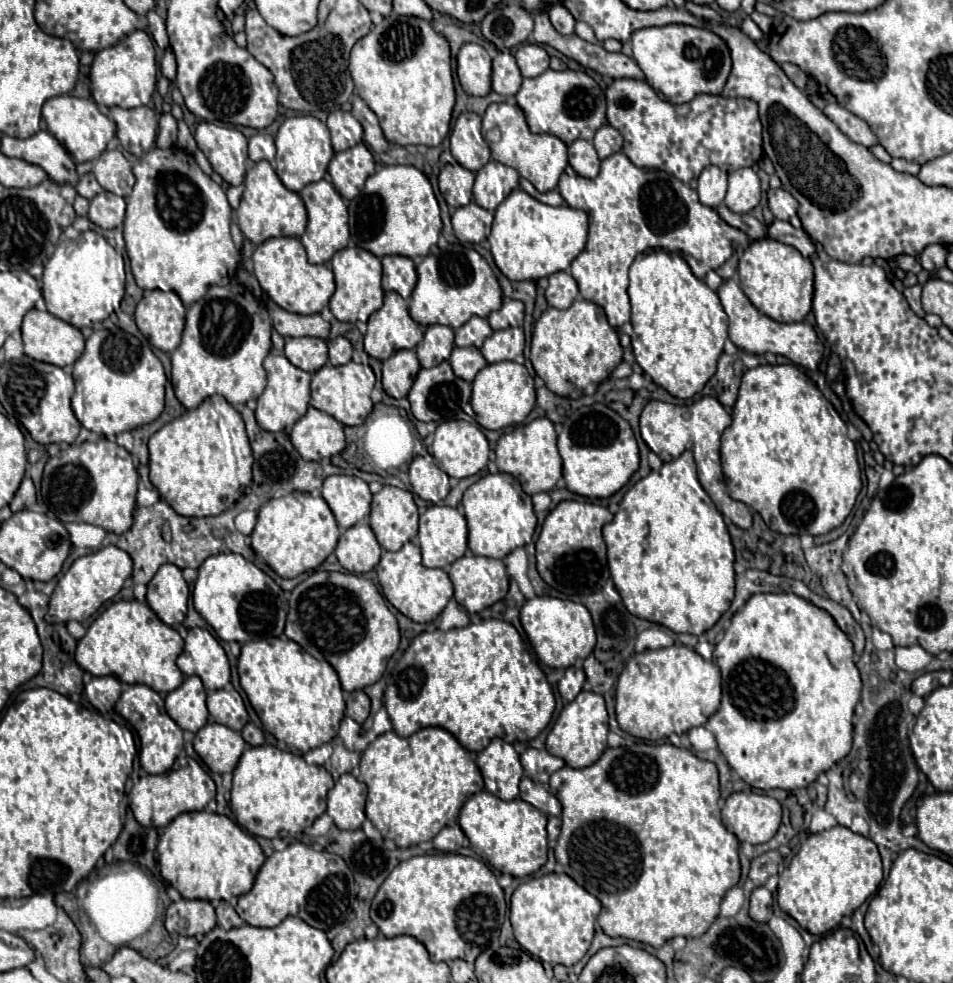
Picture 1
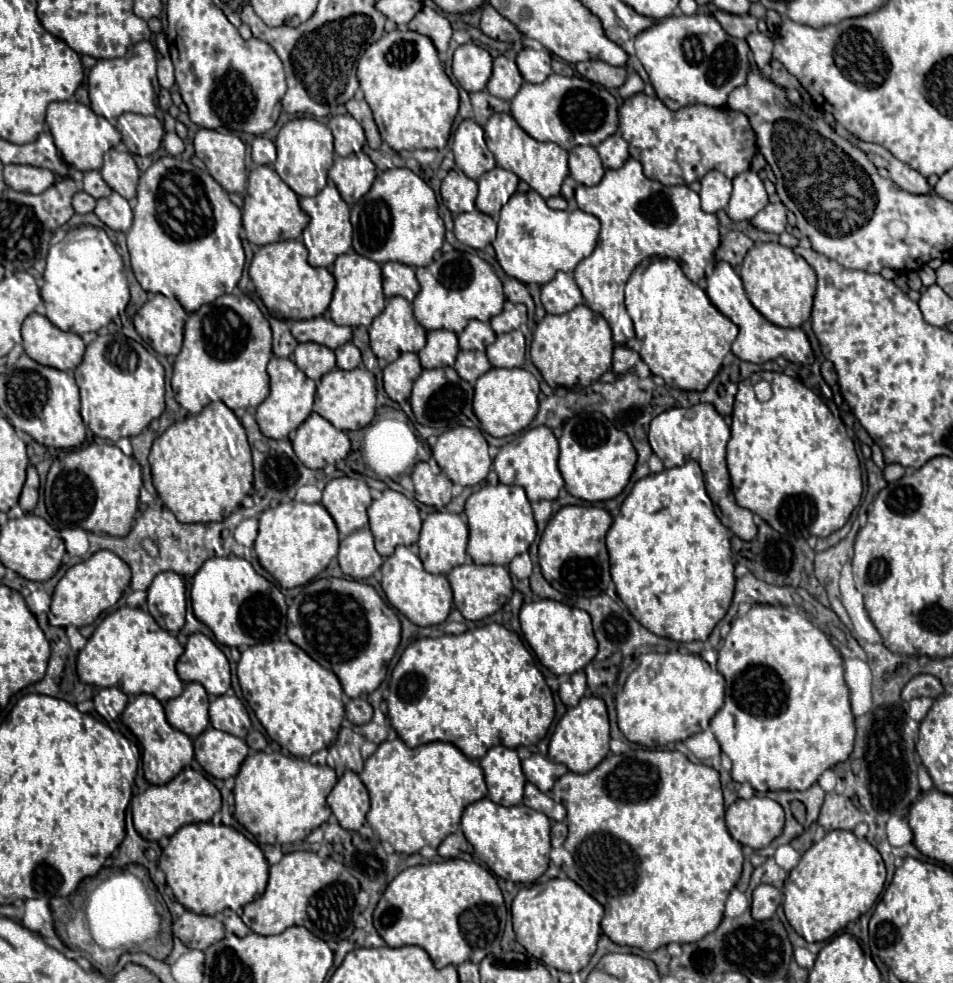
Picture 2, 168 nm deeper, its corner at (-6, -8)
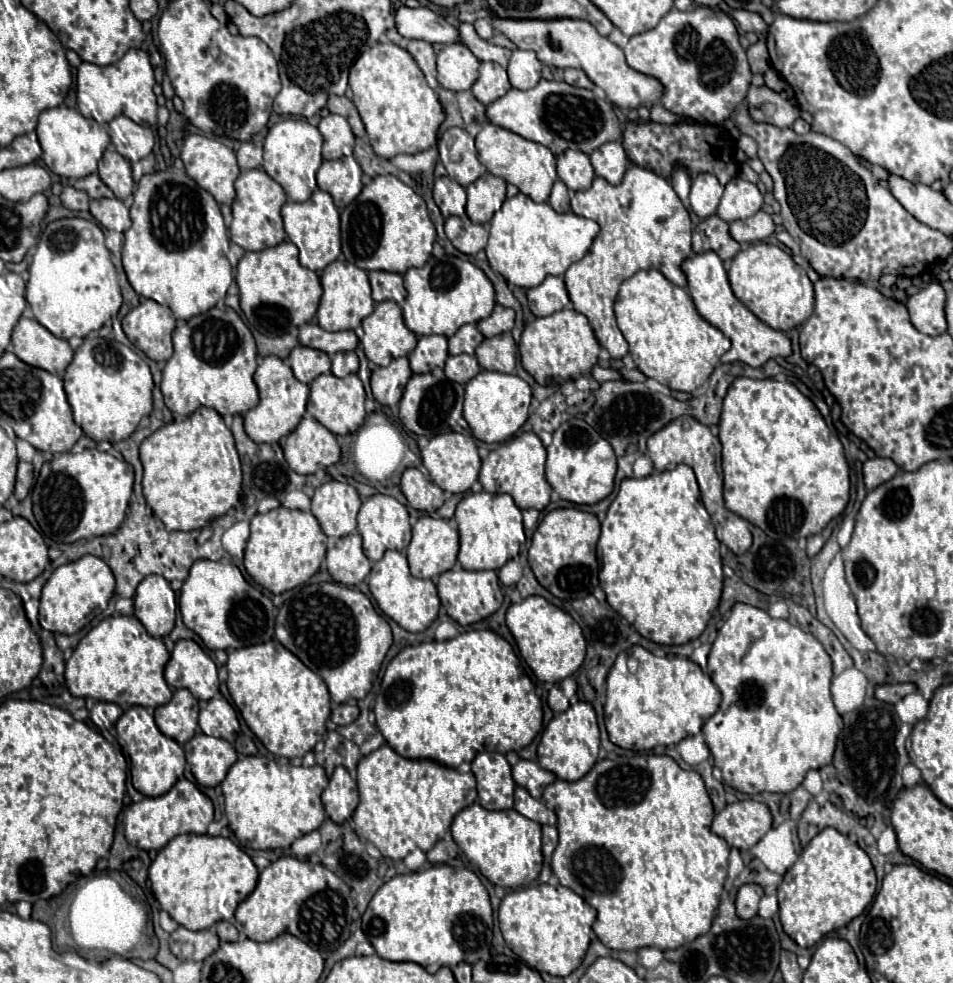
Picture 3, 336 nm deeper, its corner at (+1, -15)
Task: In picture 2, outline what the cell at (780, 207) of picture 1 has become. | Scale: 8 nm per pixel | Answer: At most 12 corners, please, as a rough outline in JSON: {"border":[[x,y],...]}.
{"border":[[768,204],[750,224],[762,232],[786,230],[784,204]]}

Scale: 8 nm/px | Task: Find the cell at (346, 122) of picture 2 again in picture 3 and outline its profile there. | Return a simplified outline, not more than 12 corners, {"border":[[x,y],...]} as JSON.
{"border":[[341,115],[321,119],[323,159],[353,155],[355,135]]}

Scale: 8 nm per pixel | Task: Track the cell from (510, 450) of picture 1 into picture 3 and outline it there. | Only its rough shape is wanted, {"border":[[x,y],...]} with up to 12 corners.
{"border":[[535,433],[493,449],[479,481],[519,509],[545,509],[547,451]]}

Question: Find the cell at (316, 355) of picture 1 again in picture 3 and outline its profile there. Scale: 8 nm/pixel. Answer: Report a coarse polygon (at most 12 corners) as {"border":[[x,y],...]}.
{"border":[[297,345],[287,357],[305,385],[331,371],[327,353]]}

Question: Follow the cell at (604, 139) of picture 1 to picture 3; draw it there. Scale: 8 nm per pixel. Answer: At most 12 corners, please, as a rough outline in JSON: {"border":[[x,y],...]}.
{"border":[[619,141],[591,153],[599,177],[617,185],[627,169]]}

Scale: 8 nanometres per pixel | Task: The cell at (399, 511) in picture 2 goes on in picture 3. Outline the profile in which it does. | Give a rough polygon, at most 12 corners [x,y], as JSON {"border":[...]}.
{"border":[[389,495],[369,497],[357,531],[369,561],[411,541],[407,507]]}

